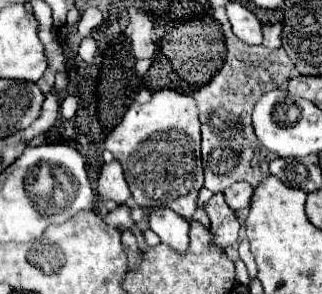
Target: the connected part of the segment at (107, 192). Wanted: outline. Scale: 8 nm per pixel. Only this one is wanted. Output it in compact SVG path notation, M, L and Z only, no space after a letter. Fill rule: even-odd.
M113 160L109 164L103 164L101 174L97 178L97 194L103 200L113 200L117 204L123 204L123 202L129 200L131 192L127 188L121 164L117 160Z

